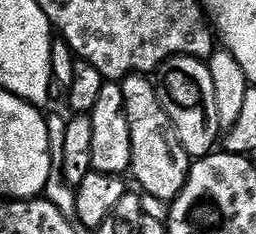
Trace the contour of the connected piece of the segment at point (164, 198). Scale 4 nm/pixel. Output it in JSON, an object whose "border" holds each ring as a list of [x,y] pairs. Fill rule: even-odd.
{"border":[[[129,75],[121,80],[124,109],[128,113],[128,129],[132,133],[132,161],[129,174],[143,187],[147,196],[169,204],[184,189],[190,172],[191,157],[180,145],[180,137],[172,125],[172,117],[164,109],[158,88],[145,75]]]}

